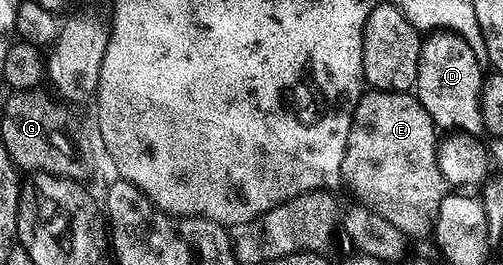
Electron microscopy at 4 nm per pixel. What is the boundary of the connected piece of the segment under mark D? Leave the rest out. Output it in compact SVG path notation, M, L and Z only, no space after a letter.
M434 30L422 39L415 95L427 114L431 114L438 129L460 130L470 134L482 131L482 83L483 66L475 62L475 53L462 36L454 32Z

